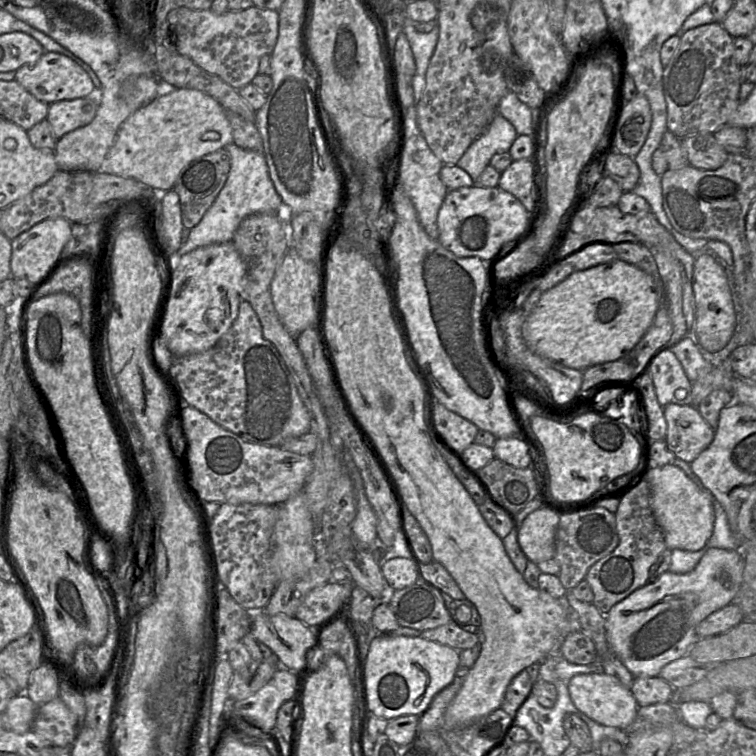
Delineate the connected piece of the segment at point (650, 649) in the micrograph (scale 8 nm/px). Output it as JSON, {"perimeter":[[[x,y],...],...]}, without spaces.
{"perimeter":[[[710,548],[689,573],[663,573],[657,581],[647,583],[614,605],[606,615],[606,636],[612,653],[636,677],[658,677],[668,663],[685,656],[697,641],[696,626],[711,613],[733,603],[742,582],[744,554],[742,550]]]}

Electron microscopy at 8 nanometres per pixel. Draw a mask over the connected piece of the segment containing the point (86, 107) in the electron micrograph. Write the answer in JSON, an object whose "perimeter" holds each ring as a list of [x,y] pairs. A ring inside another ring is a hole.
{"perimeter":[[[95,88],[84,98],[61,100],[49,105],[46,120],[58,141],[65,134],[88,125],[100,105],[102,89]]]}

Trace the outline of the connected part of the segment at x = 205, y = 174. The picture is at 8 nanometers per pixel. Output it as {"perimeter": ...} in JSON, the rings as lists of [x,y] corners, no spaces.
{"perimeter":[[[220,148],[189,162],[179,173],[173,190],[178,194],[183,226],[196,226],[215,201],[223,188],[230,171],[231,156],[226,148]]]}

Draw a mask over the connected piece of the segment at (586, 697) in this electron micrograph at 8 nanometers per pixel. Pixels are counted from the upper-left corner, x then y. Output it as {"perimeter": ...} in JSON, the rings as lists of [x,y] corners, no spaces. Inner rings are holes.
{"perimeter":[[[577,674],[569,680],[568,690],[575,707],[598,724],[625,730],[636,718],[639,706],[631,689],[606,674]]]}

